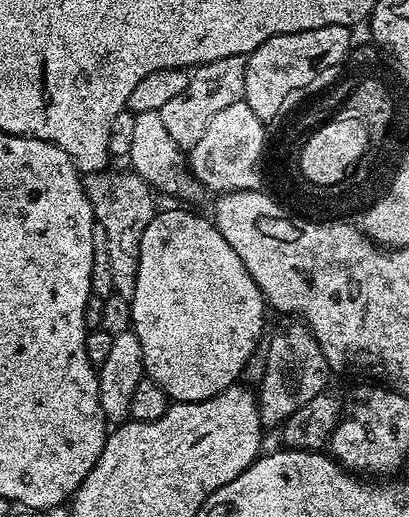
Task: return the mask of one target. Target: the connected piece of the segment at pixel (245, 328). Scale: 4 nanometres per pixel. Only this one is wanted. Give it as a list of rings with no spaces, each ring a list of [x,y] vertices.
[[[159,210],[154,218],[146,224],[142,238],[137,240],[138,247],[138,272],[134,275],[134,297],[129,300],[131,309],[131,324],[134,336],[140,341],[140,353],[142,354],[142,370],[171,401],[176,403],[195,403],[204,401],[208,397],[216,397],[224,389],[235,386],[242,375],[242,370],[246,367],[246,362],[254,355],[254,350],[259,347],[264,339],[262,326],[266,323],[266,311],[268,304],[262,297],[262,290],[256,285],[254,278],[244,269],[244,261],[236,257],[236,249],[224,241],[224,237],[219,233],[217,227],[209,218],[202,215],[193,215],[190,211],[162,211]]]

